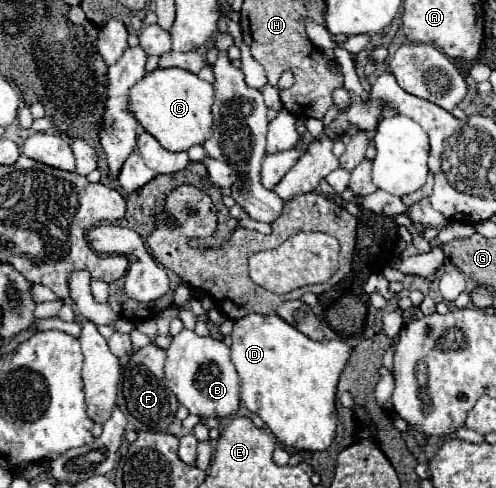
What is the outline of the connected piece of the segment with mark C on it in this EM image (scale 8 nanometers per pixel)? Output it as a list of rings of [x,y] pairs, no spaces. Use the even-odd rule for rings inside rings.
[[[156,68],[154,72],[148,72],[142,80],[138,80],[130,88],[130,100],[128,100],[128,112],[136,116],[136,120],[142,124],[142,128],[152,134],[168,152],[182,152],[196,144],[204,144],[204,140],[210,136],[212,130],[212,112],[210,106],[214,102],[214,86],[210,82],[200,80],[194,72],[182,70],[182,68]]]

